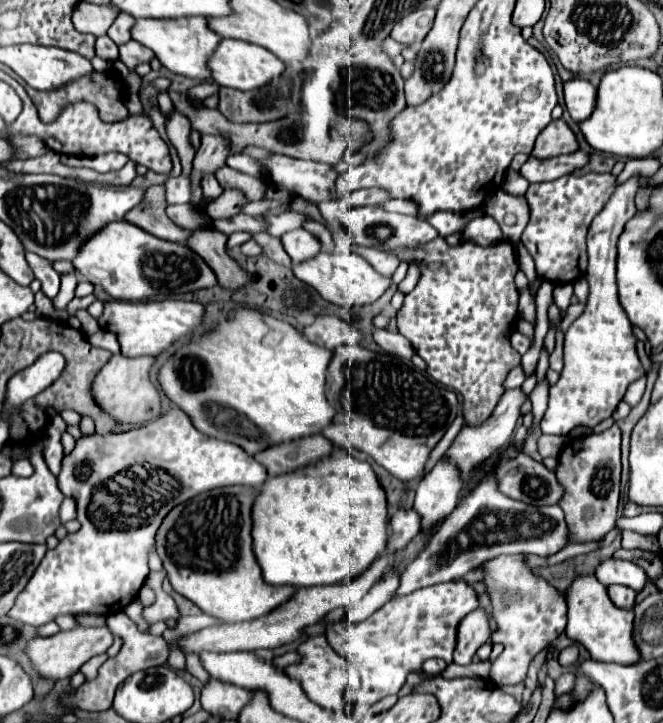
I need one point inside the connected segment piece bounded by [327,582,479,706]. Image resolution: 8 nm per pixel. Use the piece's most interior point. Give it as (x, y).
(396, 639)

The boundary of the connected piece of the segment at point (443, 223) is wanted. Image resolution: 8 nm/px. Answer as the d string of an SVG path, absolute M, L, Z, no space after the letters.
M480 209L475 210L475 212L465 212L463 216L451 216L449 212L437 212L435 216L431 216L427 220L437 228L439 236L445 238L445 236L449 236L453 232L461 232L461 228L465 228L471 222L471 218L475 218L479 214L481 214Z

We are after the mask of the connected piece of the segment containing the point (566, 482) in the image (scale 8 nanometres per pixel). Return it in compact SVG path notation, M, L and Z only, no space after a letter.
M617 424L601 434L577 436L565 442L555 474L565 488L559 506L567 516L567 524L571 524L571 542L595 542L613 530L621 492L621 430Z

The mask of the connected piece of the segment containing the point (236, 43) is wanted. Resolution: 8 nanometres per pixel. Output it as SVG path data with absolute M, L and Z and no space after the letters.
M221 40L211 54L207 68L211 68L211 80L217 82L219 86L235 88L235 90L251 90L251 88L261 88L267 84L267 80L273 80L277 74L285 70L285 64L265 48L241 42L241 40Z

